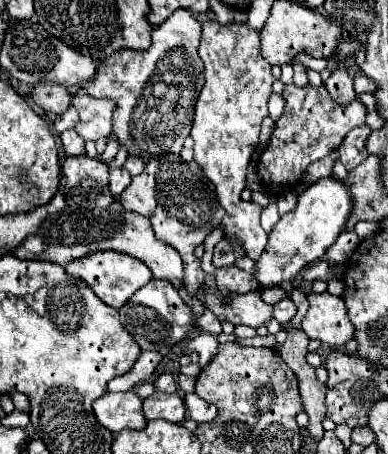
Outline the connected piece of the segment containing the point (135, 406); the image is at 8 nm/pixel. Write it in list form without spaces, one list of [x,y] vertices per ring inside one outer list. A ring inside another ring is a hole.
[[[134,391],[126,393],[106,393],[92,403],[94,415],[102,427],[110,429],[112,435],[122,429],[140,431],[146,427],[146,419],[142,415],[142,399]]]

